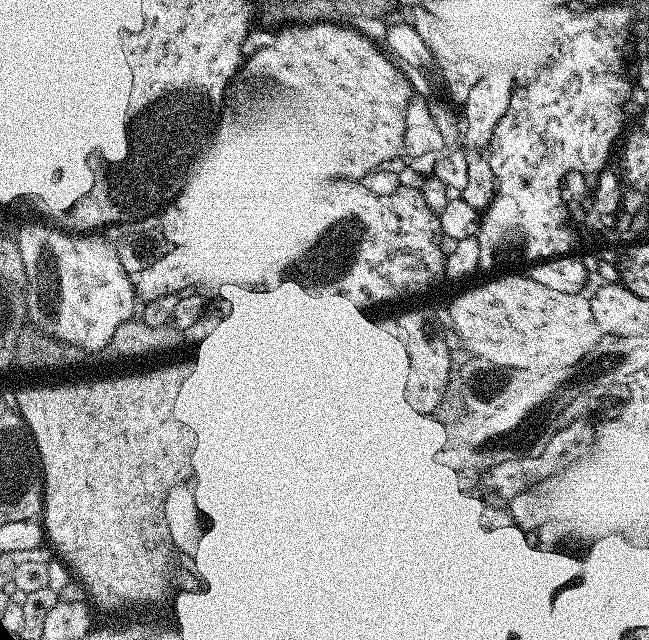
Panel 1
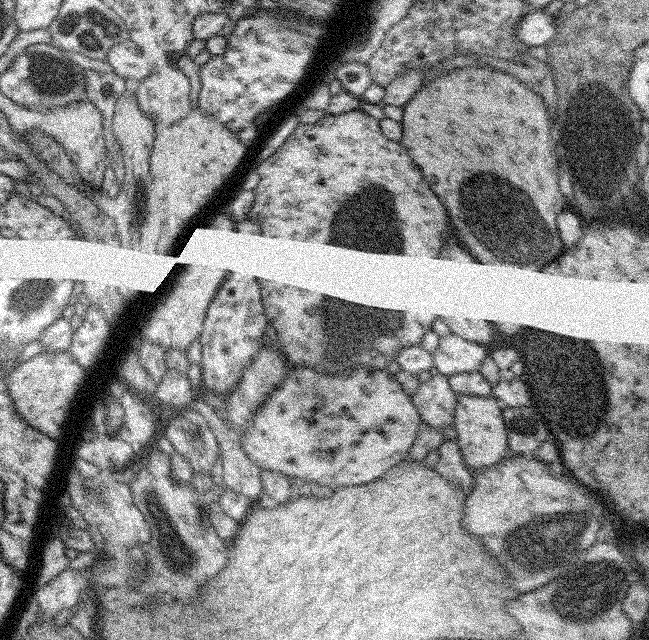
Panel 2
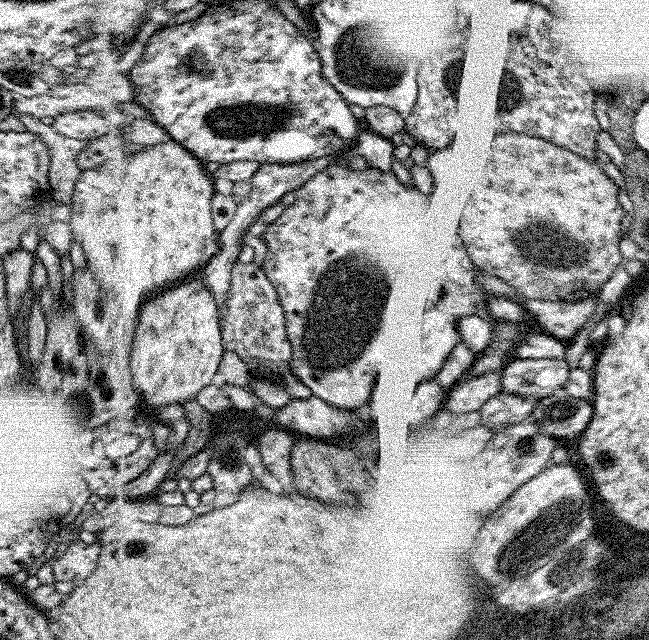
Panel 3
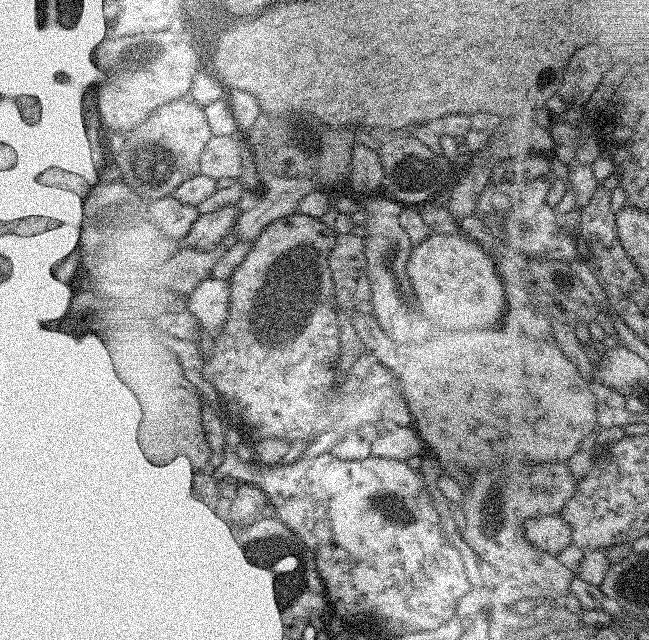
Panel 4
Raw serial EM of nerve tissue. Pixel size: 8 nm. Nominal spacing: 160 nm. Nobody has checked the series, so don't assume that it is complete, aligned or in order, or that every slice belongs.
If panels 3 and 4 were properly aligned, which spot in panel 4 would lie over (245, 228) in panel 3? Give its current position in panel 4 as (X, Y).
(370, 384)

